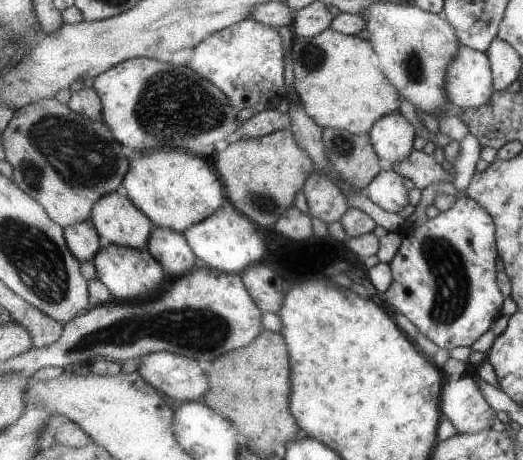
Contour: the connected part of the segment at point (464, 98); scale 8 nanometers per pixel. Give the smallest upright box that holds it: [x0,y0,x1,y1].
[445,45,494,109]

